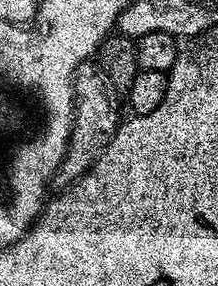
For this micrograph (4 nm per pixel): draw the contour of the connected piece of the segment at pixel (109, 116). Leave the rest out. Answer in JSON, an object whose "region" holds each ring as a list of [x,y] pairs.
{"region":[[[90,63],[78,66],[74,131],[70,134],[70,147],[66,150],[66,158],[52,178],[55,186],[69,187],[80,180],[94,166],[94,160],[102,154],[106,144],[114,137],[114,132],[120,124],[120,116],[118,117],[117,111],[114,110],[110,96],[112,93],[101,68]]]}

